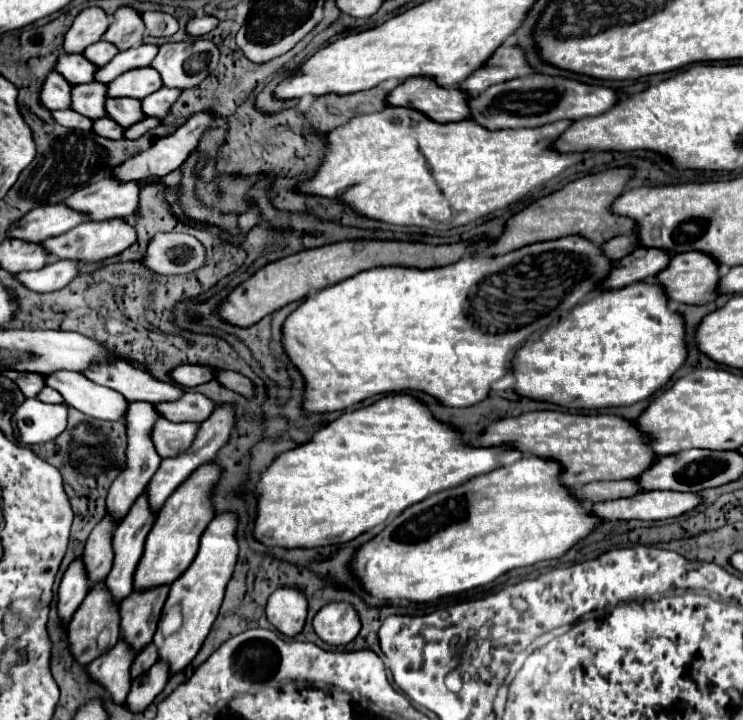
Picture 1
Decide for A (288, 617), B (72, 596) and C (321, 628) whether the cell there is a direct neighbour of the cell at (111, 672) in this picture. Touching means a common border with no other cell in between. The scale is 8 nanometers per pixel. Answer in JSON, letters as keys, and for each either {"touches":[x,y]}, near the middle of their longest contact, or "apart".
{"A":"apart","B":"apart","C":"apart"}

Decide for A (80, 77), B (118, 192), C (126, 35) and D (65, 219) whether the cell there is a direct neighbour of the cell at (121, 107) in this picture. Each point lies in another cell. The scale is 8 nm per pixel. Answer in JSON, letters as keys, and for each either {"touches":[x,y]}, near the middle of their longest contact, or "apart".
{"A":"apart","B":"apart","C":"apart","D":"apart"}

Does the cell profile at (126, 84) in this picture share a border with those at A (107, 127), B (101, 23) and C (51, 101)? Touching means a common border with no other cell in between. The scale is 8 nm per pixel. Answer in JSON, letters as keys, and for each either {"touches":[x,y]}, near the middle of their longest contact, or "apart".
{"A":"apart","B":"apart","C":"apart"}

